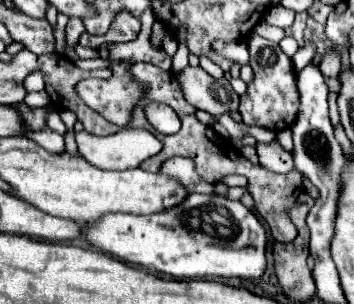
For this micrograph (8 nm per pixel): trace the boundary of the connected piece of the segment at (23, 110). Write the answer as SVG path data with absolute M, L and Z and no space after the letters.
M22 102L22 104L16 104L16 108L20 110L20 116L24 118L24 124L30 130L44 130L46 128L50 106L46 106L46 108L30 108L30 106L26 106Z

